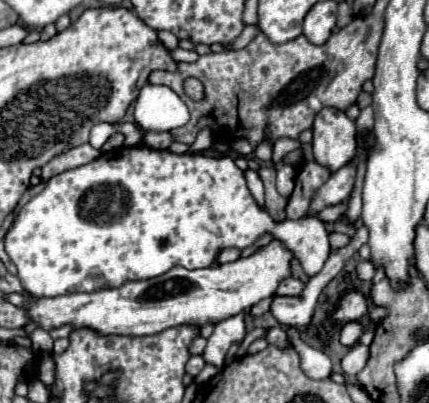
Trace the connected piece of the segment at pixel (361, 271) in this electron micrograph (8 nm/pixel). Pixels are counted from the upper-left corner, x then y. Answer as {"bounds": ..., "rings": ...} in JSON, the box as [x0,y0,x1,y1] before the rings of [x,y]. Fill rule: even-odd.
{"bounds":[356,261,376,281],"rings":[[[362,261],[362,263],[358,263],[358,267],[356,267],[356,279],[360,279],[360,281],[370,281],[370,279],[374,277],[374,273],[376,273],[376,269],[374,269],[374,265],[368,263],[368,261]]]}

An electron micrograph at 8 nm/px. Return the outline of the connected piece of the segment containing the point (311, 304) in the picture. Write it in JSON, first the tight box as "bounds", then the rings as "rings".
{"bounds":[272,225,368,331],"rings":[[[364,225],[356,227],[356,233],[350,237],[350,243],[338,251],[334,251],[330,255],[330,259],[326,261],[324,269],[310,277],[308,285],[304,287],[304,291],[296,297],[278,297],[272,303],[272,315],[280,325],[292,327],[306,327],[308,331],[312,331],[312,315],[318,303],[318,297],[322,293],[322,289],[342,271],[344,263],[368,241],[368,231]]]}

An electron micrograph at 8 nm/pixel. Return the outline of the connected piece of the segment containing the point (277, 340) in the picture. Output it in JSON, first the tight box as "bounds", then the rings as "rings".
{"bounds":[266,329,290,349],"rings":[[[270,329],[268,335],[266,335],[266,341],[270,345],[282,347],[282,349],[290,349],[290,341],[288,341],[288,337],[286,337],[286,333],[282,329]]]}

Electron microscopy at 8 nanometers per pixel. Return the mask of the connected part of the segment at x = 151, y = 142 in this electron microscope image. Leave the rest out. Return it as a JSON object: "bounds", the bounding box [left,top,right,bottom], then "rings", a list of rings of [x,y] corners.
{"bounds":[144,133,172,149],"rings":[[[146,133],[144,143],[150,149],[168,149],[168,145],[172,143],[172,137],[170,133]]]}

